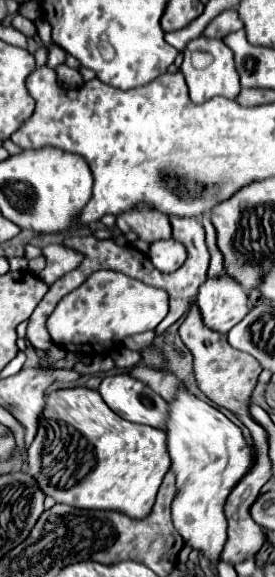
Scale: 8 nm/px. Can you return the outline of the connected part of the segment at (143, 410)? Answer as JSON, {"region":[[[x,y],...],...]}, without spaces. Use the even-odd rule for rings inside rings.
{"region":[[[129,374],[107,376],[99,386],[99,394],[121,418],[167,430],[169,404],[141,380],[129,378]]]}

